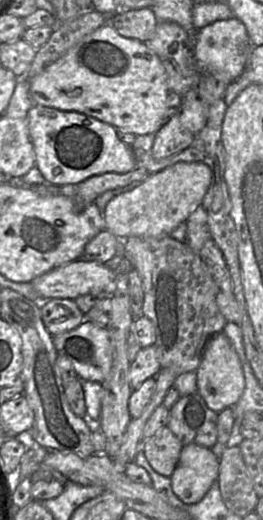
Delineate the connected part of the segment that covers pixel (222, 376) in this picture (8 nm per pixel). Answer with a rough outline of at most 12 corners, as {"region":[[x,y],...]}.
{"region":[[223,331],[207,342],[198,393],[217,413],[234,407],[246,383]]}

